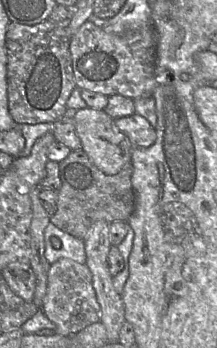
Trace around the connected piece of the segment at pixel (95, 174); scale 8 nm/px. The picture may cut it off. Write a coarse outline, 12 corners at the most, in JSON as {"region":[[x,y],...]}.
{"region":[[82,150],[59,162],[50,217],[84,240],[135,209],[131,161],[101,172]]}

